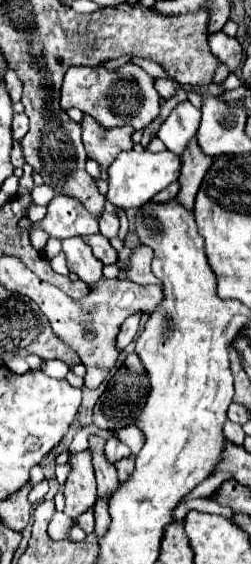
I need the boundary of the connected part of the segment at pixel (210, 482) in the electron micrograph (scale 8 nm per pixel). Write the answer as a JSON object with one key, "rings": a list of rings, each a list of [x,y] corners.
{"rings":[[[216,472],[212,474],[212,476],[208,477],[202,483],[200,483],[190,494],[187,494],[184,500],[191,500],[194,498],[207,498],[210,497],[219,487],[220,485],[226,481],[231,479],[232,476],[226,472]]]}

